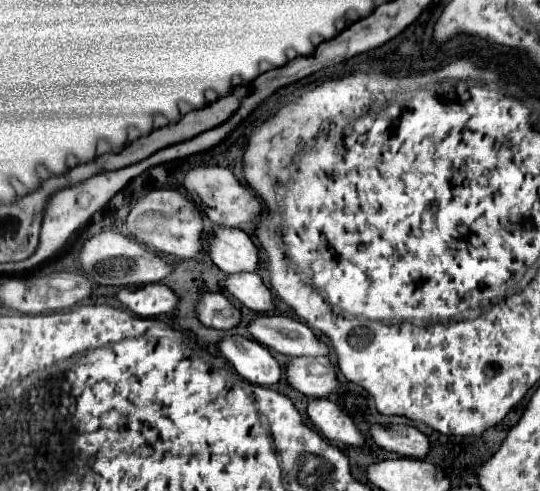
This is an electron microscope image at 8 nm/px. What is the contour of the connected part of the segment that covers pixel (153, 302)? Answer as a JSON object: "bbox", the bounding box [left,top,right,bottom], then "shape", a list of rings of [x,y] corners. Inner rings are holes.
{"bbox":[116,284,178,318],"shape":[[[146,284],[146,286],[128,286],[116,292],[116,298],[128,306],[134,314],[144,318],[154,318],[166,312],[172,312],[178,306],[178,296],[164,284]]]}

